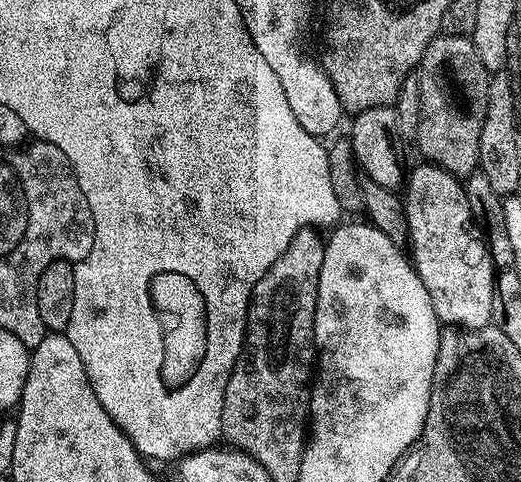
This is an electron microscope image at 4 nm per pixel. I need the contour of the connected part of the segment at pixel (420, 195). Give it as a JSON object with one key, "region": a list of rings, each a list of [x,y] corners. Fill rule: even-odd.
{"region":[[[426,160],[420,161],[420,166],[410,167],[409,173],[405,178],[405,191],[407,190],[407,198],[402,199],[403,215],[407,221],[407,241],[406,245],[411,246],[409,249],[409,261],[415,267],[415,272],[421,284],[425,286],[425,292],[429,292],[429,300],[433,302],[433,312],[439,318],[440,323],[447,326],[461,326],[464,330],[480,330],[483,326],[492,325],[491,313],[493,312],[493,296],[495,295],[495,275],[497,273],[492,261],[491,253],[487,250],[487,243],[475,221],[471,219],[469,212],[469,200],[465,200],[465,192],[463,191],[463,182],[456,178],[454,174],[445,172],[439,166]]]}

